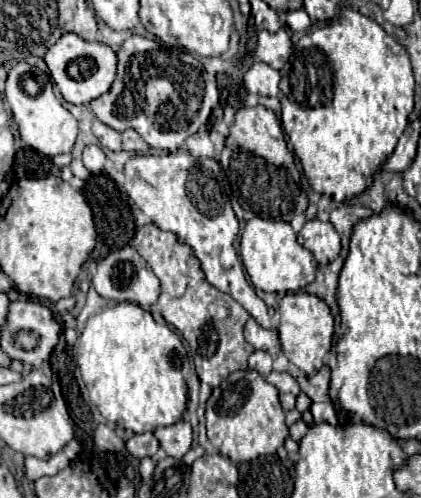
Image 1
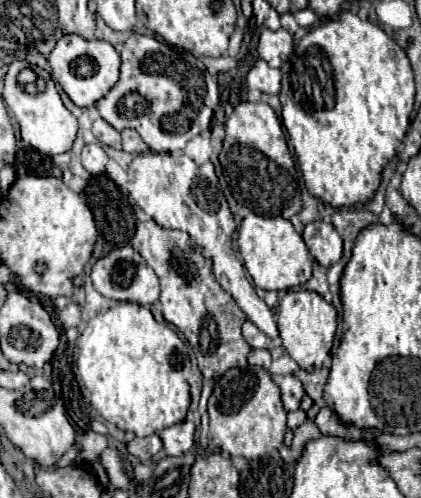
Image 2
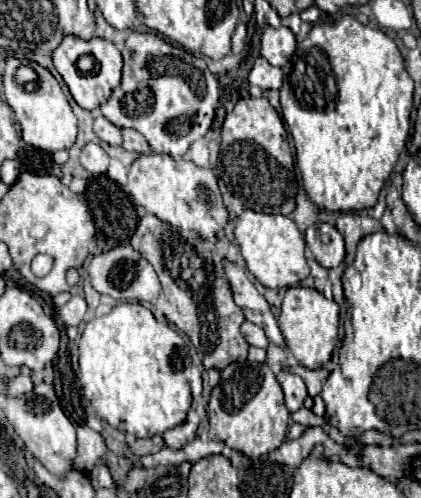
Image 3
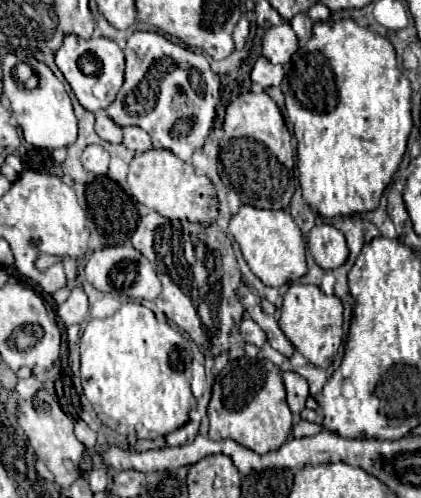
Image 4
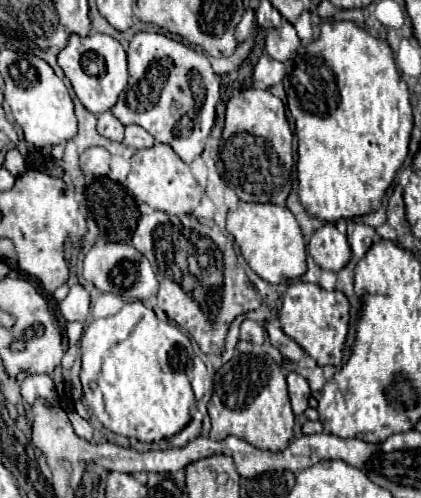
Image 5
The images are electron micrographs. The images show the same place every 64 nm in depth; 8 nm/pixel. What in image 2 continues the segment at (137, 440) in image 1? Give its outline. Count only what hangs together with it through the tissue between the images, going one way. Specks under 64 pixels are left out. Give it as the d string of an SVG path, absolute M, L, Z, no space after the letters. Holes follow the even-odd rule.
M152 434L152 436L146 436L146 438L134 438L126 446L128 446L130 454L134 454L136 458L140 458L142 462L148 462L154 454L160 452L162 440L160 440L158 434Z

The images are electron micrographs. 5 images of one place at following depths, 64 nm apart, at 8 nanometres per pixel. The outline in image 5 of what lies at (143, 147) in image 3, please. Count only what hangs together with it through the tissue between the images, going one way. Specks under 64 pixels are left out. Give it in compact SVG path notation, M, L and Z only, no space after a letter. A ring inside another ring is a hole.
M126 126L124 144L126 144L128 148L140 150L140 148L150 148L150 146L154 144L154 138L152 138L150 132L146 132L142 126Z

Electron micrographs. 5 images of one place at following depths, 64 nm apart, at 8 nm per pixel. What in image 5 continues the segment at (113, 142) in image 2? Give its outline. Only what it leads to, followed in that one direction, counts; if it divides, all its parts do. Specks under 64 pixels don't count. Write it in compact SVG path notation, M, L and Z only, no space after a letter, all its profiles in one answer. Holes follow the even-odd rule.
M102 112L98 114L98 124L96 124L98 132L104 136L104 138L110 138L114 142L122 142L122 136L124 136L124 126L110 114L110 112Z

